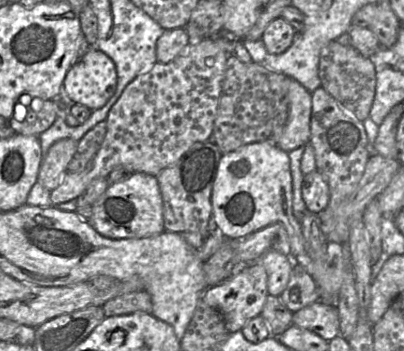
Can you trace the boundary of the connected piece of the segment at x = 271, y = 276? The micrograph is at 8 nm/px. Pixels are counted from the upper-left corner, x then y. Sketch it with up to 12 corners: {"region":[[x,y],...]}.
{"region":[[270,249],[260,263],[268,277],[268,295],[280,296],[294,266],[291,257]]}

